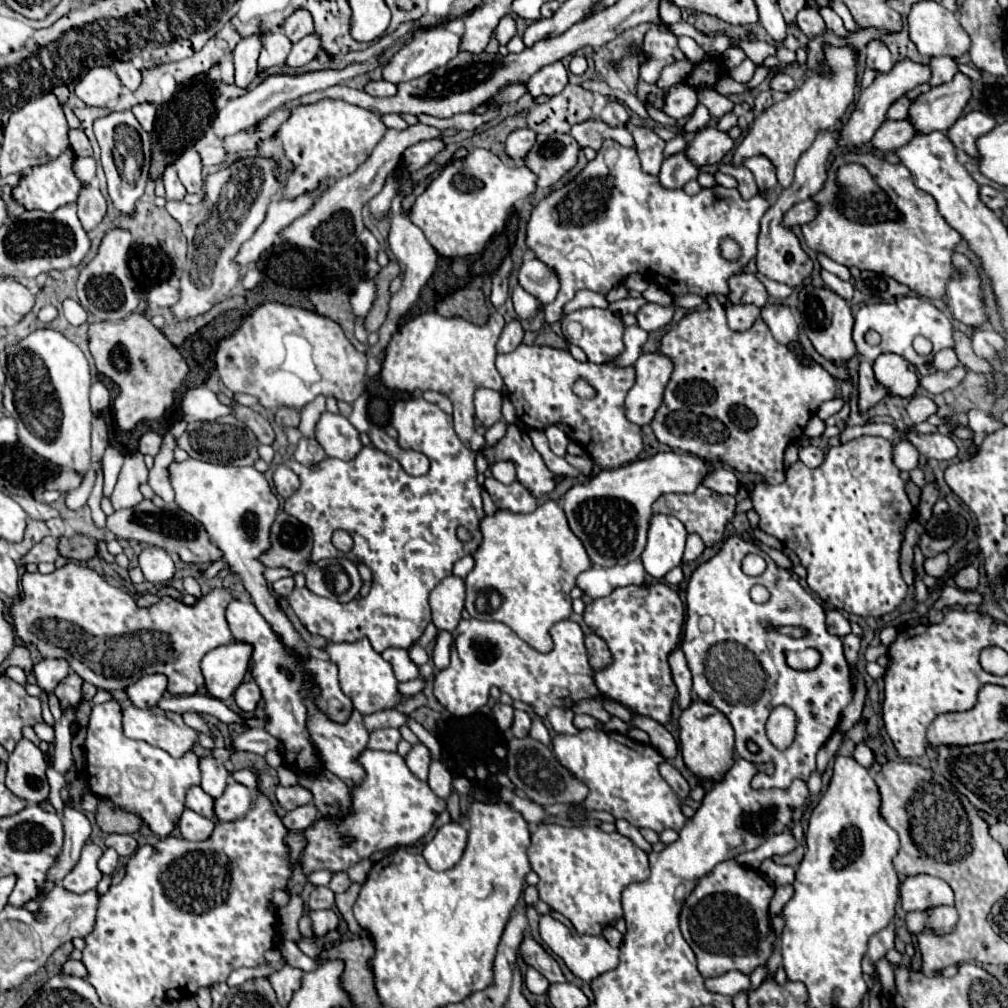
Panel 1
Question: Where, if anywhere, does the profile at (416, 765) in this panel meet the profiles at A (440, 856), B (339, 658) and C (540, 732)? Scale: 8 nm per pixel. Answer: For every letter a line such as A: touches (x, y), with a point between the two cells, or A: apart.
A: apart
B: apart
C: apart

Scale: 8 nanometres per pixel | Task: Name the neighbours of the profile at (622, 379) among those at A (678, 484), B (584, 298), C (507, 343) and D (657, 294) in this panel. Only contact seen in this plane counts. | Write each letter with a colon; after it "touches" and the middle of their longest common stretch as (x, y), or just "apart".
A: touches (619, 465)
B: apart
C: touches (510, 350)
D: apart

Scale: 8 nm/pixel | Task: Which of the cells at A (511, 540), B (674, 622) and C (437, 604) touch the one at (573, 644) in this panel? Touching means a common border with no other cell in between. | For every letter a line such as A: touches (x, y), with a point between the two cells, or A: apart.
A: touches (519, 636)
B: touches (596, 685)
C: touches (455, 627)

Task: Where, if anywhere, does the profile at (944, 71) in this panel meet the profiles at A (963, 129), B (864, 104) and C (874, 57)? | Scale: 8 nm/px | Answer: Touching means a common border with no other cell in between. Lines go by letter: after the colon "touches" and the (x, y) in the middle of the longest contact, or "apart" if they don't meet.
A: apart
B: touches (930, 69)
C: apart

